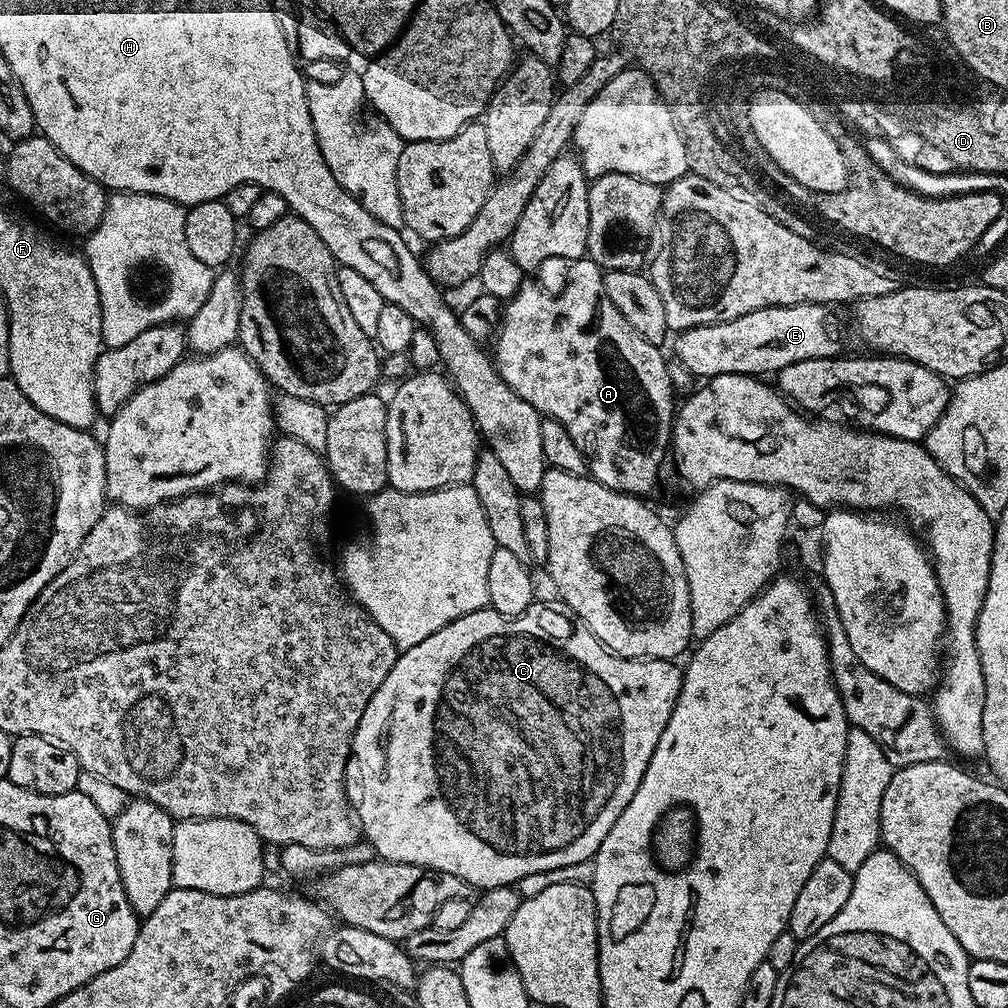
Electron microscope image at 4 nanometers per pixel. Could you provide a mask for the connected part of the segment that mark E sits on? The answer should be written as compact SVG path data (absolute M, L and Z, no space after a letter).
M795 304L754 310L730 322L691 328L675 337L675 359L696 378L731 372L760 378L765 375L763 372L778 374L786 366L806 358L839 356L840 320L832 312L835 311L826 304Z

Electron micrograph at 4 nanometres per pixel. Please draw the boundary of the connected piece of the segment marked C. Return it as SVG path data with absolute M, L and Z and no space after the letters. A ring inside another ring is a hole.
M534 602L522 615L511 618L503 616L501 612L495 612L491 606L479 608L477 612L466 614L462 618L442 626L442 630L438 630L434 634L430 634L430 638L418 642L418 646L410 646L397 655L390 674L386 674L382 686L378 686L378 690L374 690L374 698L370 698L366 710L362 710L362 722L358 722L358 730L352 739L352 752L348 756L346 774L344 775L344 789L348 795L349 805L358 821L359 831L362 833L363 839L364 836L368 839L369 846L376 851L373 853L379 859L398 862L399 864L413 864L423 868L433 868L446 874L454 874L465 880L473 889L485 890L516 886L519 885L522 878L526 878L526 874L558 870L562 866L574 866L578 862L592 860L595 857L597 850L606 838L606 834L610 834L610 826L614 826L618 814L622 814L622 810L626 810L630 798L634 798L634 794L646 774L646 766L658 746L658 738L662 738L662 730L666 730L666 722L670 722L670 714L676 705L676 699L684 681L684 674L681 665L670 660L627 660L625 656L618 656L614 652L609 652L601 644L600 639L578 617L573 616L571 612L563 607L560 608L551 608L548 604Z

